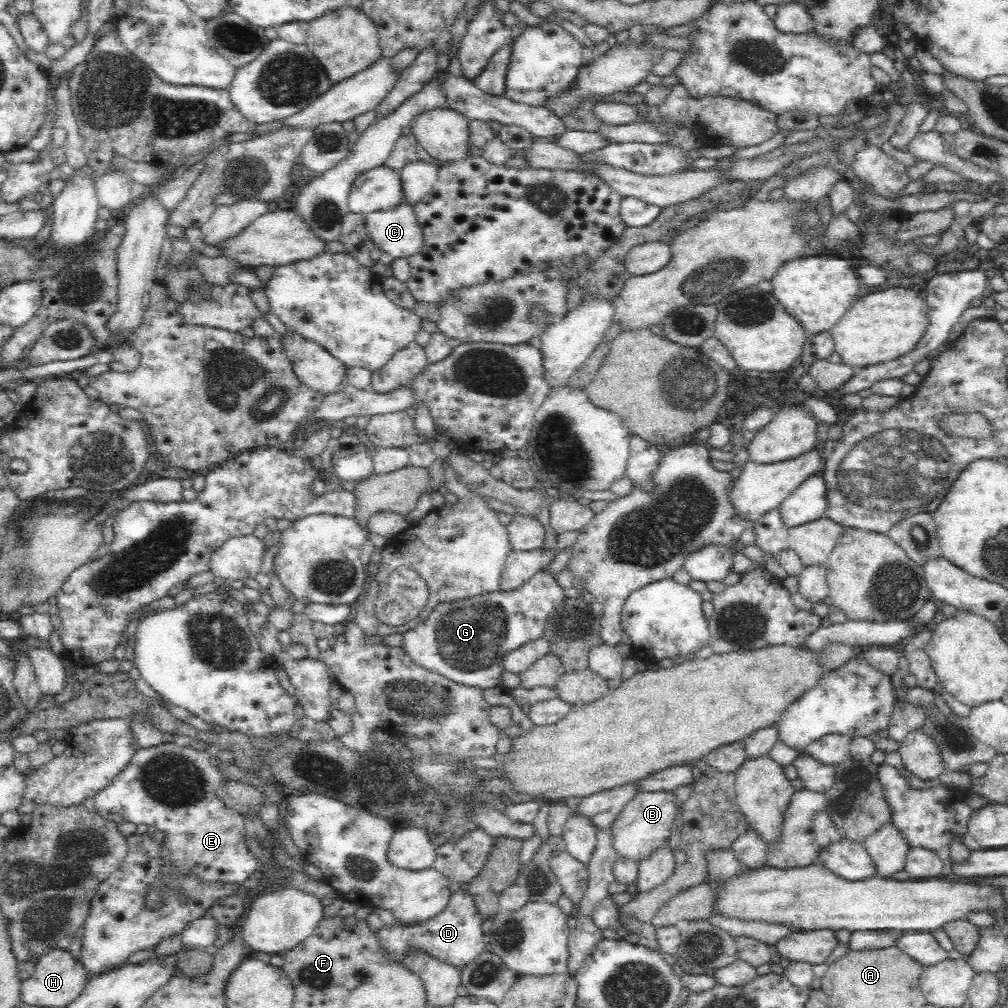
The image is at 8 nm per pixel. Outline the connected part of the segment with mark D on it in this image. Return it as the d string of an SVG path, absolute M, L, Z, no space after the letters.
M463 887L451 894L446 908L435 917L416 925L402 925L398 922L392 926L382 925L375 934L389 956L393 956L393 960L396 958L403 962L409 947L422 947L440 962L450 963L461 969L488 950L481 927L482 921L473 896Z

